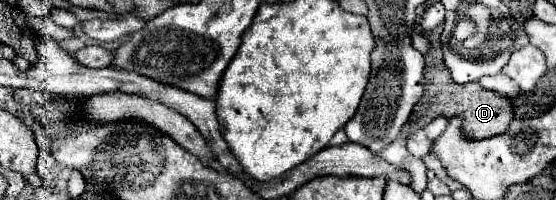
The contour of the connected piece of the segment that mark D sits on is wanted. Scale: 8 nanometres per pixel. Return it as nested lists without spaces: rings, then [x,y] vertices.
[[[436,27],[434,31],[428,33],[428,41],[430,41],[430,51],[424,55],[426,57],[426,69],[424,69],[424,95],[420,97],[420,101],[414,105],[414,111],[404,127],[404,135],[414,133],[422,127],[426,127],[426,123],[434,121],[436,117],[446,117],[446,119],[454,119],[460,117],[464,121],[462,133],[468,139],[486,139],[486,137],[494,137],[500,135],[508,129],[510,121],[514,119],[514,111],[512,105],[506,97],[494,93],[494,91],[486,91],[482,89],[478,83],[466,83],[466,85],[458,85],[452,79],[440,79],[438,71],[434,71],[434,67],[442,65],[442,49],[440,49],[440,33],[442,27]]]

